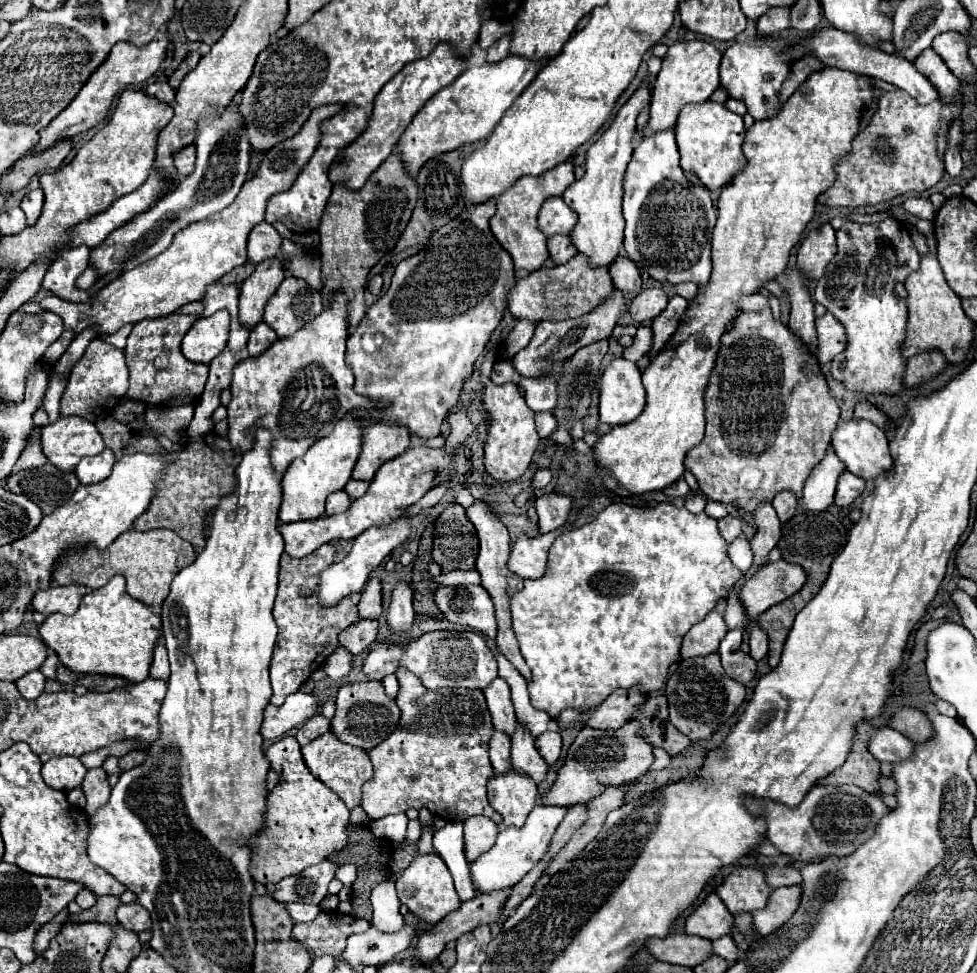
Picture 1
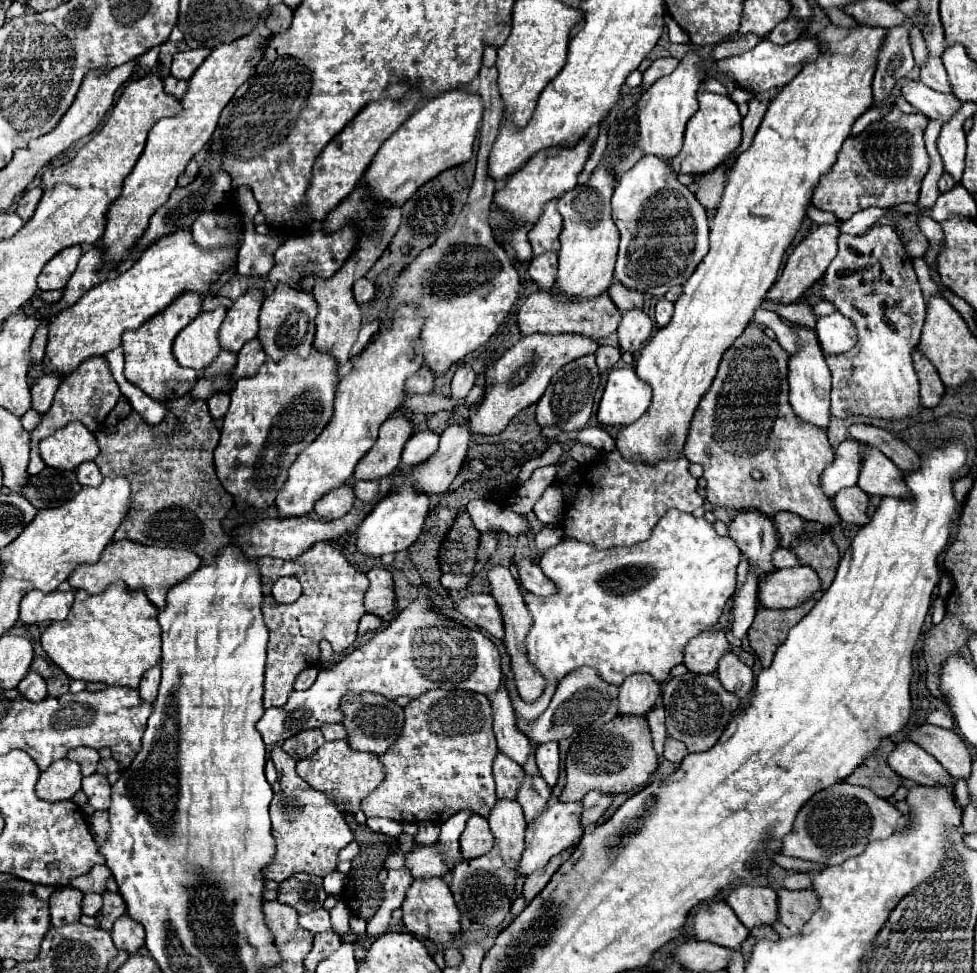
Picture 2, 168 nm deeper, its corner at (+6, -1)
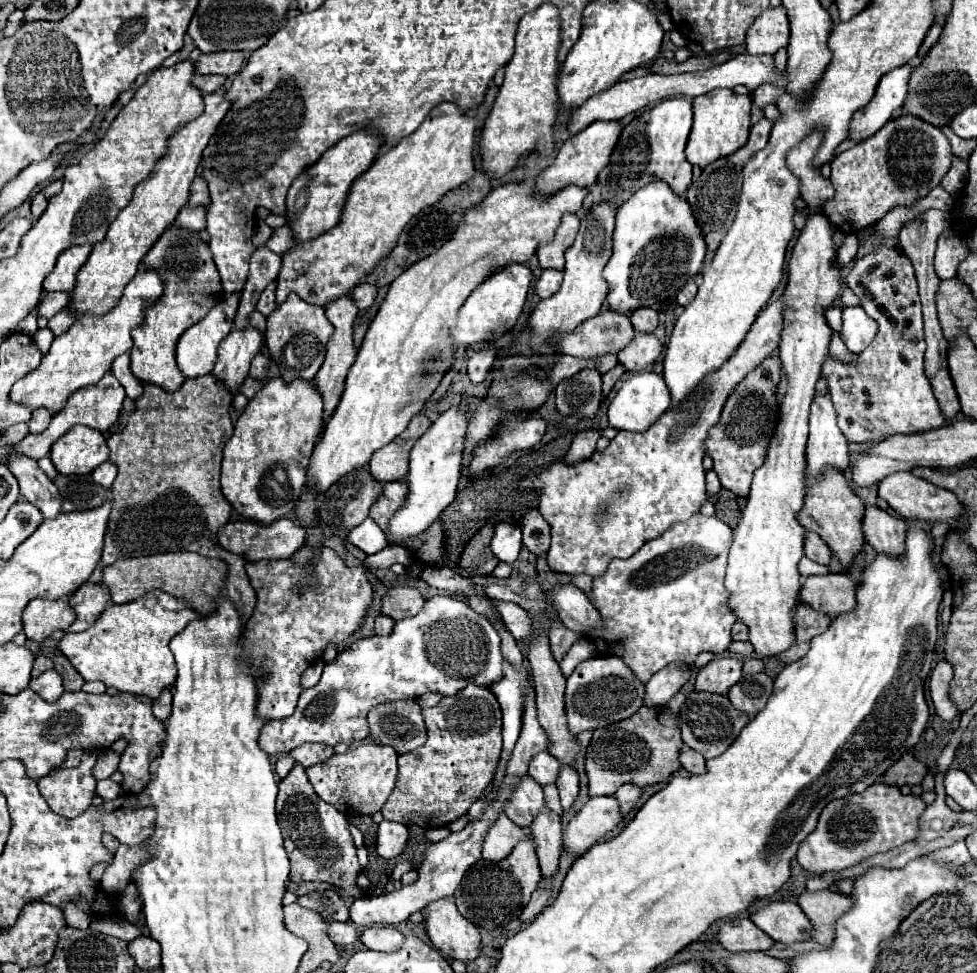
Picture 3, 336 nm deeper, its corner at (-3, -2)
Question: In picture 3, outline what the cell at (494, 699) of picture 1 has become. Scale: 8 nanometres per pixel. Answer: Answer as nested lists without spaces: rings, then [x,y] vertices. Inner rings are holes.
[[[539,752],[531,764],[529,764],[529,776],[539,784],[539,786],[547,786],[547,784],[555,784],[557,774],[559,774],[561,764],[557,762],[557,758],[553,758],[549,752]]]

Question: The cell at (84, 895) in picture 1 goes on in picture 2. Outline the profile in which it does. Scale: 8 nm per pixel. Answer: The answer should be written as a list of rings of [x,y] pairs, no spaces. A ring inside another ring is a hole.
[[[84,893],[82,899],[82,913],[84,915],[96,915],[102,907],[102,895],[100,893]]]

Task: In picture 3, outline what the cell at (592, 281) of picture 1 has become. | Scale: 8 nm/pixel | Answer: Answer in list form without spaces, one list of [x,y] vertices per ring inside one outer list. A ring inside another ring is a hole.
[[[603,306],[595,318],[583,322],[575,332],[565,334],[561,338],[561,350],[575,358],[599,358],[599,354],[617,354],[619,350],[623,350],[633,340],[633,334],[635,330],[627,316],[613,314],[611,310],[605,310]]]

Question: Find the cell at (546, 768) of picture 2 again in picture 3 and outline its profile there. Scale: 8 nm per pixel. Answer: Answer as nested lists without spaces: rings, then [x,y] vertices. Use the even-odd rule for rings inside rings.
[[[563,766],[561,772],[559,772],[559,778],[557,778],[557,788],[559,788],[559,794],[561,794],[563,808],[569,810],[579,796],[579,776],[577,776],[577,772],[569,766]]]

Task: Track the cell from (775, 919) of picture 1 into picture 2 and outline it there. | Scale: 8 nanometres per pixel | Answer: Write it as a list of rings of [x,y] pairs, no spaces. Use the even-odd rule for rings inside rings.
[[[812,889],[806,891],[778,891],[778,921],[772,923],[772,929],[780,937],[792,937],[800,933],[802,925],[810,919],[814,909],[818,907],[816,893]]]

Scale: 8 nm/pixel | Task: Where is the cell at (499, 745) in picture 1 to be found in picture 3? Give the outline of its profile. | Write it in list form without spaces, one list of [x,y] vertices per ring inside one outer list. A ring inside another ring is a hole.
[[[523,778],[513,790],[511,800],[505,804],[505,814],[521,828],[529,828],[539,810],[545,808],[543,788],[533,778]]]

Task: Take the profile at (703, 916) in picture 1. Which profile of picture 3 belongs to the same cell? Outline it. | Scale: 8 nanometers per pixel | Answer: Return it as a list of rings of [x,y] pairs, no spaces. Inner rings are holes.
[[[735,918],[721,926],[719,944],[729,952],[765,952],[775,940],[761,932],[749,918]]]

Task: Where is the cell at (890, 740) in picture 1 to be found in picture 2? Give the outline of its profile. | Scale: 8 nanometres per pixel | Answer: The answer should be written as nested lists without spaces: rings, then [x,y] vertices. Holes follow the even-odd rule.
[[[912,741],[896,743],[894,751],[888,755],[888,767],[900,777],[920,785],[946,785],[952,781],[944,767]]]

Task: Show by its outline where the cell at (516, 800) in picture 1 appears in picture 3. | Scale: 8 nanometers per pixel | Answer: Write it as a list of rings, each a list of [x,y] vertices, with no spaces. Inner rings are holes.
[[[529,836],[529,840],[519,842],[505,860],[501,862],[479,860],[475,866],[471,866],[461,886],[455,892],[455,904],[457,904],[457,910],[475,926],[487,928],[487,930],[503,928],[511,920],[519,918],[533,890],[537,890],[539,880],[541,880],[541,870],[533,848],[533,836]]]

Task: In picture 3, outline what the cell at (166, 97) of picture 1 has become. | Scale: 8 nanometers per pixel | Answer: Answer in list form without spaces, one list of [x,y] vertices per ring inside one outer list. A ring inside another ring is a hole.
[[[193,76],[193,86],[203,90],[205,94],[211,94],[219,90],[227,82],[225,76]]]

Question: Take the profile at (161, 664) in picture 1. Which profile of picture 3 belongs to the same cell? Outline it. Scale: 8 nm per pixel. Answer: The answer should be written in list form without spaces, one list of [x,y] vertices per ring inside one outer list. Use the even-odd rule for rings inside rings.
[[[163,690],[163,694],[153,702],[153,714],[155,718],[159,718],[161,722],[165,722],[171,714],[171,690]]]

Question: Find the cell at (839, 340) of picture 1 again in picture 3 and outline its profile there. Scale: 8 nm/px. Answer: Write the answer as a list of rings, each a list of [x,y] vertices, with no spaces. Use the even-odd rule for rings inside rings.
[[[861,306],[843,308],[843,330],[841,338],[847,348],[855,354],[865,350],[877,334],[877,322],[865,314]]]

